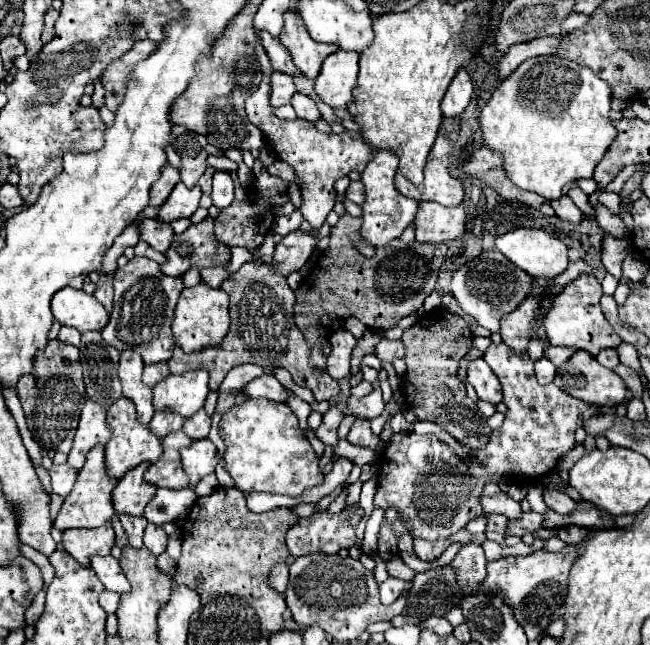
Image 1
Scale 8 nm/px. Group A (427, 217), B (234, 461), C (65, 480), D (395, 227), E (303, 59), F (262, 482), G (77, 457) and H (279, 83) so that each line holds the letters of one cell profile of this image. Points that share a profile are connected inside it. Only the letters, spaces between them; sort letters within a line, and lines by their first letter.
A
B F
C
D
E
G
H

